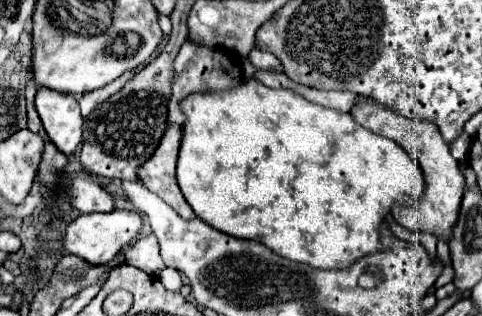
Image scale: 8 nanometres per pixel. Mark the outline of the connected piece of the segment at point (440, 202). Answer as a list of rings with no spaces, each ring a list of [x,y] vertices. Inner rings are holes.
[[[366,99],[358,103],[352,109],[352,117],[356,123],[362,127],[374,131],[376,135],[388,137],[396,141],[400,147],[404,147],[422,167],[424,171],[424,181],[426,181],[426,191],[422,195],[422,201],[416,209],[410,207],[394,207],[392,217],[396,223],[416,231],[416,233],[430,233],[434,237],[446,239],[448,241],[448,231],[452,231],[452,223],[456,223],[456,215],[460,211],[460,199],[464,195],[464,175],[458,167],[458,161],[450,155],[450,147],[442,139],[440,131],[432,123],[418,123],[412,119],[404,119],[402,115],[382,107],[380,103]]]

